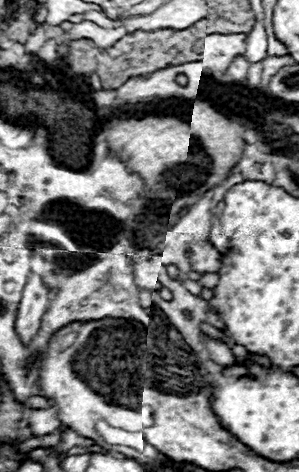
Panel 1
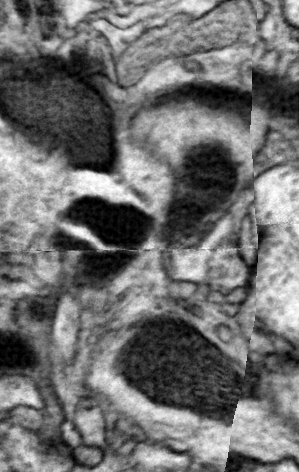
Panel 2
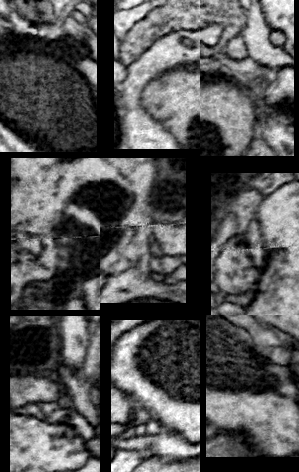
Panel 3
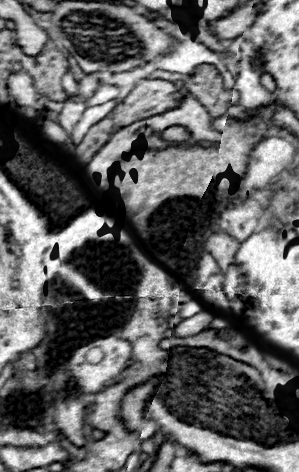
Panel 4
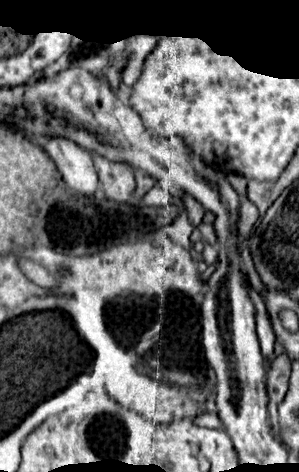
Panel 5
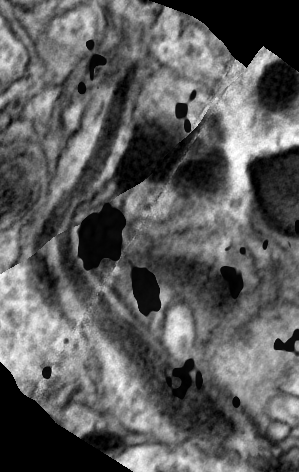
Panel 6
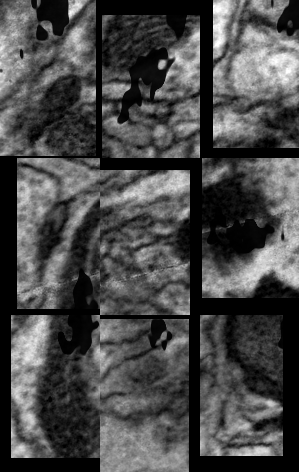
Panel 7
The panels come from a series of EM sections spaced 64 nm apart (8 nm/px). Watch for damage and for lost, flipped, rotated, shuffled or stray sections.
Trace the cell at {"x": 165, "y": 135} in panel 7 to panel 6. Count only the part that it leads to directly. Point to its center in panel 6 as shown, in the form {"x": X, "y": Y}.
{"x": 21, "y": 130}

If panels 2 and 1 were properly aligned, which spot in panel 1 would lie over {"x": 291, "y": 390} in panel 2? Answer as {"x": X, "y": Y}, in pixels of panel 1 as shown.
{"x": 247, "y": 403}

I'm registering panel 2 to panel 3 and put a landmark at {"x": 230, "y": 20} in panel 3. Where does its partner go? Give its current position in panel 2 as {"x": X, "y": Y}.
{"x": 246, "y": 36}

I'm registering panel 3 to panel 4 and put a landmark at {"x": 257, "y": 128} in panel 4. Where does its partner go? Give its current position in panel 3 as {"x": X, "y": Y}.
{"x": 262, "y": 76}

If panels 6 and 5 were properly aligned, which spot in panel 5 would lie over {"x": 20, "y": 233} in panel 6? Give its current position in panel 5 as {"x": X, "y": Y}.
{"x": 256, "y": 212}

